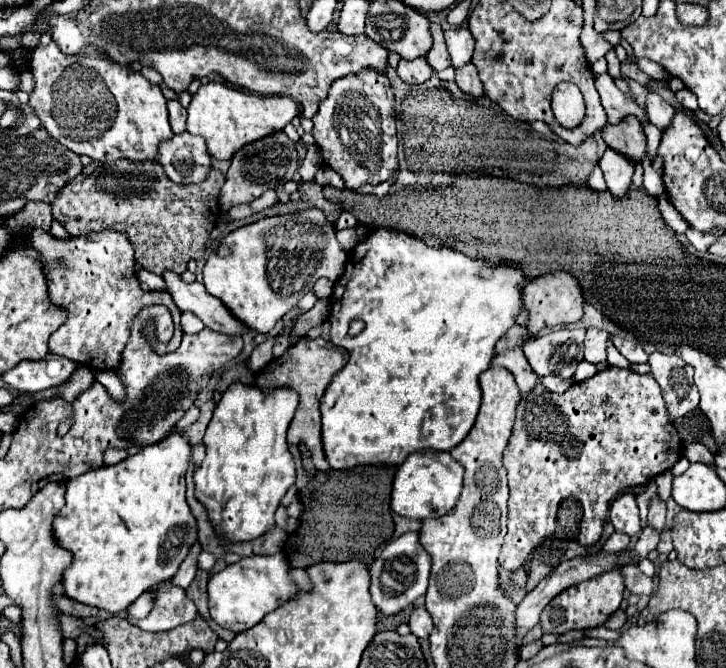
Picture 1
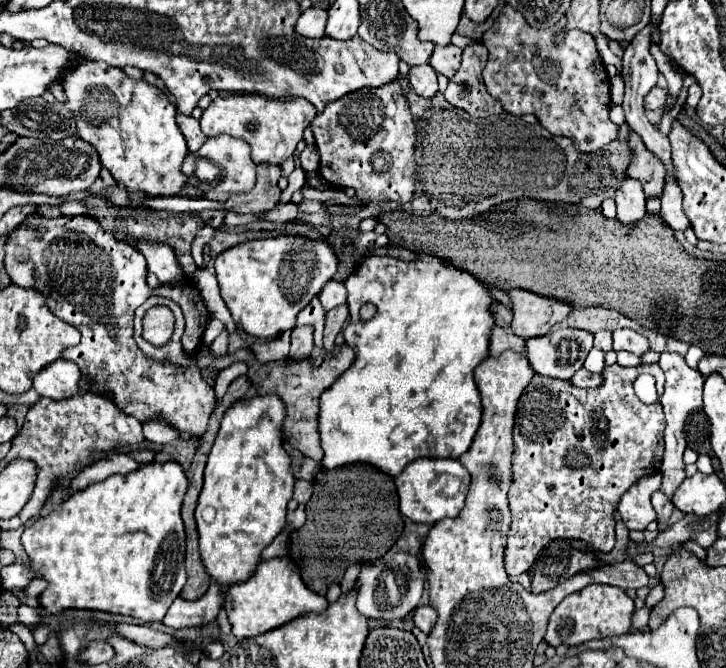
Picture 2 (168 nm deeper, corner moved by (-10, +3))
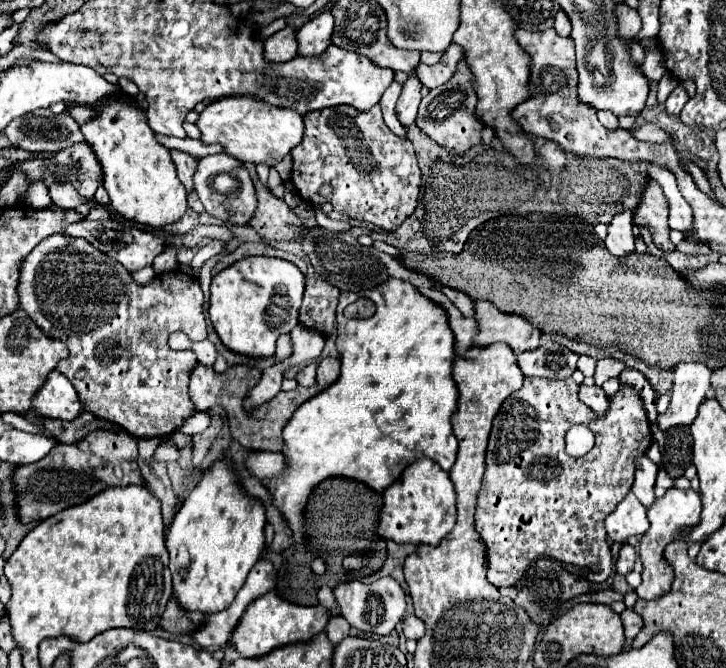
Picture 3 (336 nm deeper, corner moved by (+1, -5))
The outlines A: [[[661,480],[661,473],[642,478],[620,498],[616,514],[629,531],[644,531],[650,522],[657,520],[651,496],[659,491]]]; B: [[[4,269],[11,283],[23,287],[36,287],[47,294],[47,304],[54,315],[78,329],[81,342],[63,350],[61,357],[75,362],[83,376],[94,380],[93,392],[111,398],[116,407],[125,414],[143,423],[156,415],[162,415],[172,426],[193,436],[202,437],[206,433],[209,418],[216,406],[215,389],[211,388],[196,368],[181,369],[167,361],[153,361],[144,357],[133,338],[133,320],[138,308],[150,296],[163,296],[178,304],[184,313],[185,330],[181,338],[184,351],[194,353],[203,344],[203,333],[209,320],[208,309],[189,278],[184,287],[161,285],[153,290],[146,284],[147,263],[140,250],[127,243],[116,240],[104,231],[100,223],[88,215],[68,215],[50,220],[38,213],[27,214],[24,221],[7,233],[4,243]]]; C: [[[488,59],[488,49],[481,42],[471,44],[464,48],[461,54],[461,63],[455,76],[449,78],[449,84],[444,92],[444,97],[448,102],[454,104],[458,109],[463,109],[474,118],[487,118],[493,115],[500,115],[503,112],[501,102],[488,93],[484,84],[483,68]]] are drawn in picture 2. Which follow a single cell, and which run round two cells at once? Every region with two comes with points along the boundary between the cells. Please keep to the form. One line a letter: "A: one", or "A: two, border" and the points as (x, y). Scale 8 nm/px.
A: one
B: one
C: one

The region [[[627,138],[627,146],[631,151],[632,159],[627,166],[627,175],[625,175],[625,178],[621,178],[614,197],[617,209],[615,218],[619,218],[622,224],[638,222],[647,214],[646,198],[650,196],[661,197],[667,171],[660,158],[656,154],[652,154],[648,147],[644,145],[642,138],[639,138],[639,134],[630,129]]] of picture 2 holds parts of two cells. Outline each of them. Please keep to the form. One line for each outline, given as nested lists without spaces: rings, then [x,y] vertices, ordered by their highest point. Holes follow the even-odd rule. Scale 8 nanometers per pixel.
[[[630,129],[627,138],[627,146],[632,156],[627,166],[627,175],[641,182],[647,197],[661,197],[667,169],[660,158],[648,150],[634,130]]]
[[[631,176],[621,178],[615,192],[617,216],[622,224],[638,222],[647,214],[646,193],[641,182]]]

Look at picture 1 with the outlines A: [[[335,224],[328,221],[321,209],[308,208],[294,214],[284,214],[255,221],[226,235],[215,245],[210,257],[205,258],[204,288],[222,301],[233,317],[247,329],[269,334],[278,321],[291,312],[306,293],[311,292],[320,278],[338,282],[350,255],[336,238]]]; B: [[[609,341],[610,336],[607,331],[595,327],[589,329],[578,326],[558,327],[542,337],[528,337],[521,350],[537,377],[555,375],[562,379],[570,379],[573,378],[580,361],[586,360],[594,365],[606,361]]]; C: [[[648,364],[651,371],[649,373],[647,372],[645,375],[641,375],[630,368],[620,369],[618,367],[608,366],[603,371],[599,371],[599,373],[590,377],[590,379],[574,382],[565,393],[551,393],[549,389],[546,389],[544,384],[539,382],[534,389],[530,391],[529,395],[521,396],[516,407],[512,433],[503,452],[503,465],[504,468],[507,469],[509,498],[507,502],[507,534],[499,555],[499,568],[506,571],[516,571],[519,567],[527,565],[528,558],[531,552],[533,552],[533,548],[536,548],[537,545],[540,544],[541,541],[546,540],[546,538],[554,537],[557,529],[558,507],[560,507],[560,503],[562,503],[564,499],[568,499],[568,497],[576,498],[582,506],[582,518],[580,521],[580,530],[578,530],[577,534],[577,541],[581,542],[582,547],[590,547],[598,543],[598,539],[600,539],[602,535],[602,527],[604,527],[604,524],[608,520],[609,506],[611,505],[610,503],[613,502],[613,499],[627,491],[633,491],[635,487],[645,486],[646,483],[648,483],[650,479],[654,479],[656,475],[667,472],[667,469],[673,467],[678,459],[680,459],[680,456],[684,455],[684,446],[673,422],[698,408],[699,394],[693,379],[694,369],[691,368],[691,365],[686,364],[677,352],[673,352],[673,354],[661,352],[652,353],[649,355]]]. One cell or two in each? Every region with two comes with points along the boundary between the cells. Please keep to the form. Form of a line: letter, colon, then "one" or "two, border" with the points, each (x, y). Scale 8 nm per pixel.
A: one
B: two, border (585, 329), (582, 346), (584, 359)
C: two, border (650, 371), (659, 386), (665, 411), (672, 422)

